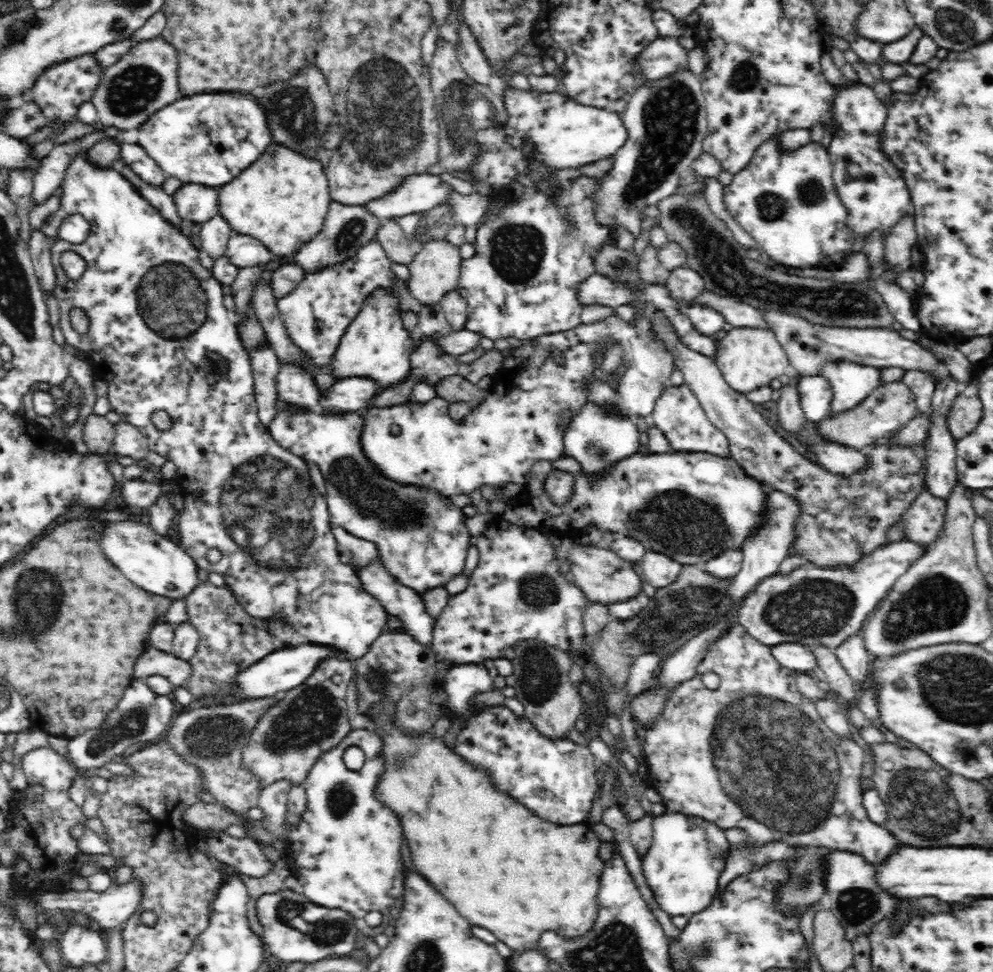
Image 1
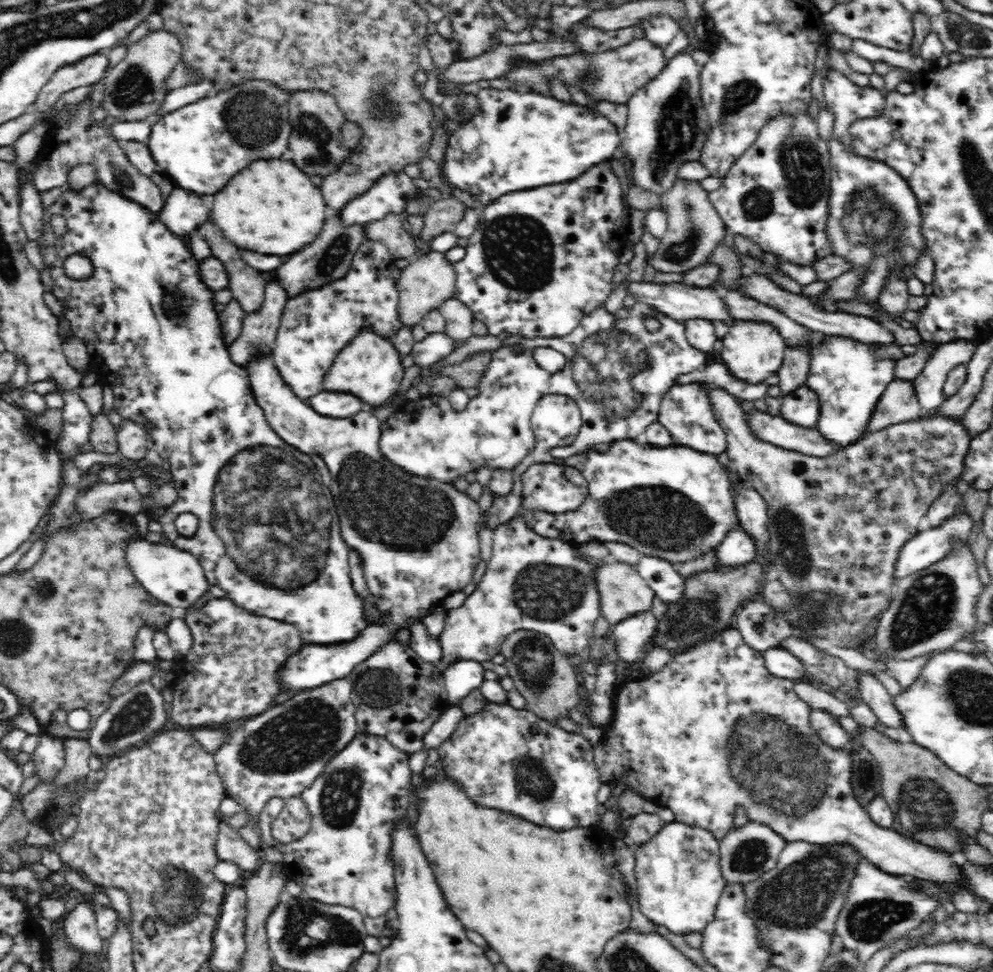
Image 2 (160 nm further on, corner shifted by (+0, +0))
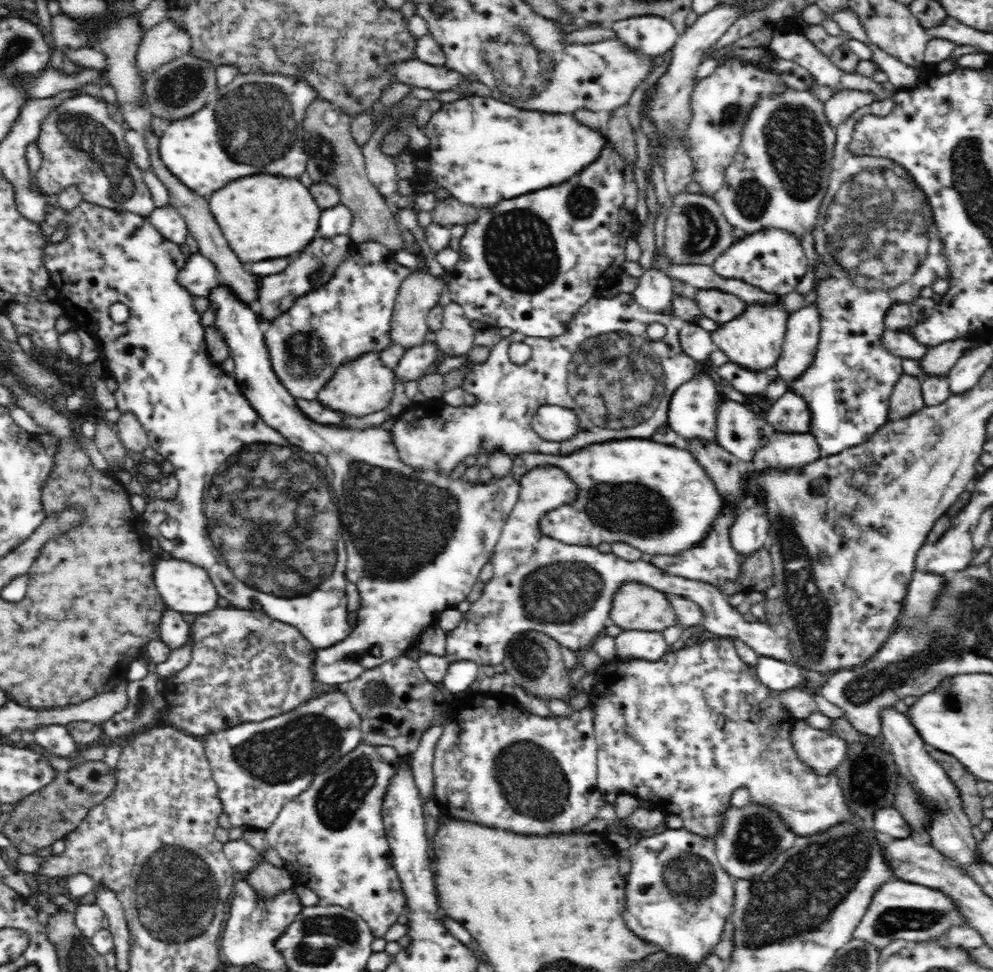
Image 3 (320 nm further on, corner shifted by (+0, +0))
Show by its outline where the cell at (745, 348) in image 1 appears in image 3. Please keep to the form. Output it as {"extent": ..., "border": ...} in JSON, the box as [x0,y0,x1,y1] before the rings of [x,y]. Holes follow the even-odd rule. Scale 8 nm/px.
{"extent":[710,292,810,371],"border":[[[792,292],[777,298],[777,302],[747,304],[747,310],[743,314],[731,322],[718,325],[718,328],[710,332],[712,341],[718,350],[727,355],[730,362],[740,366],[758,371],[775,366],[785,340],[788,318],[809,301],[810,298]]]}

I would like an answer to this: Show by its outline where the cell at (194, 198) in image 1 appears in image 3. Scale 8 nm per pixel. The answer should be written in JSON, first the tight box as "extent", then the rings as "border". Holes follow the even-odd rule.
{"extent":[148,204,189,245],"border":[[[168,204],[162,208],[155,208],[148,217],[152,226],[156,227],[164,238],[179,245],[184,244],[189,230],[176,207]]]}

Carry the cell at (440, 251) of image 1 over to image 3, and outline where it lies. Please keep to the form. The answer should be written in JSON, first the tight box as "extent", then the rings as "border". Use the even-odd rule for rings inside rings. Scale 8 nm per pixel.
{"extent":[390,272,444,350],"border":[[[414,272],[404,279],[398,292],[391,319],[390,335],[391,345],[400,346],[405,350],[418,348],[426,344],[427,315],[436,307],[436,300],[440,300],[440,294],[444,290],[444,282],[434,278],[428,272]]]}

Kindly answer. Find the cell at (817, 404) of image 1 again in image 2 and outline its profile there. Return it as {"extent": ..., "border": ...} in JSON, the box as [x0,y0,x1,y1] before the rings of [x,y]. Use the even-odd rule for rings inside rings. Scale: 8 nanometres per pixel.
{"extent":[779,385,821,428],"border":[[[806,385],[780,396],[781,412],[779,417],[800,427],[816,428],[821,416],[821,406],[818,405],[816,391]]]}

